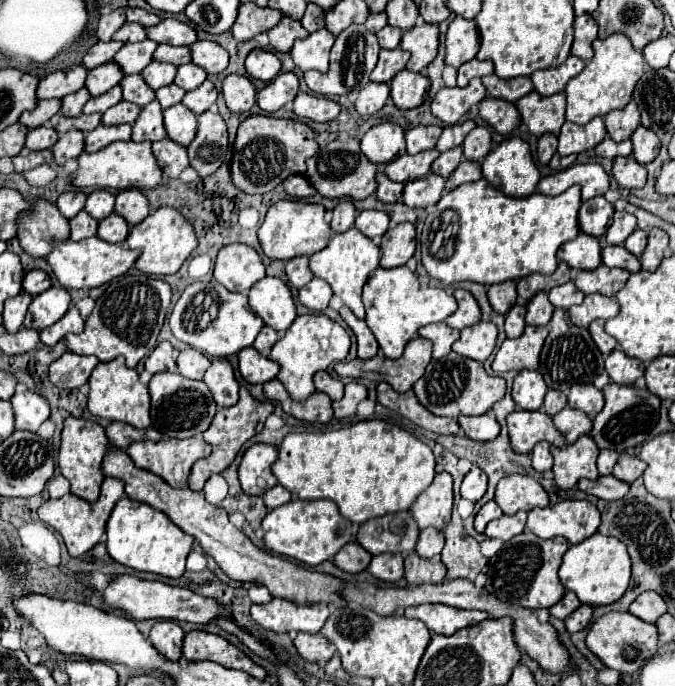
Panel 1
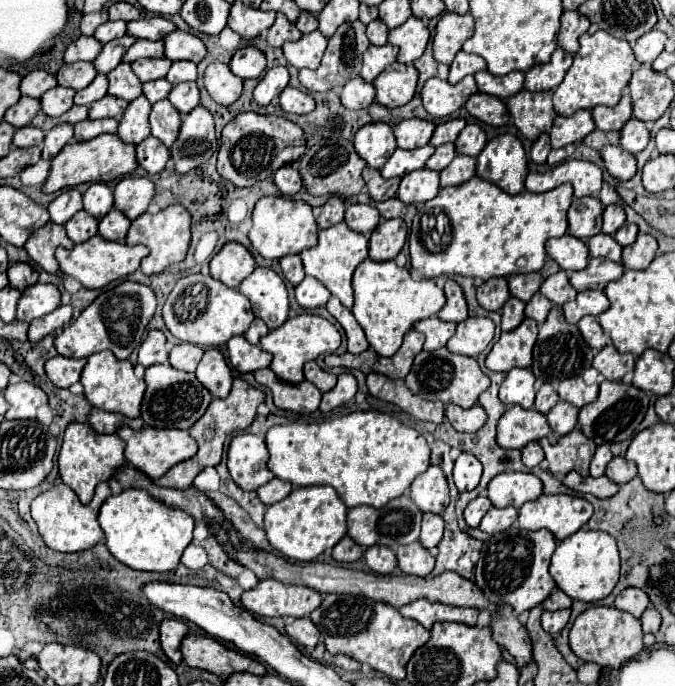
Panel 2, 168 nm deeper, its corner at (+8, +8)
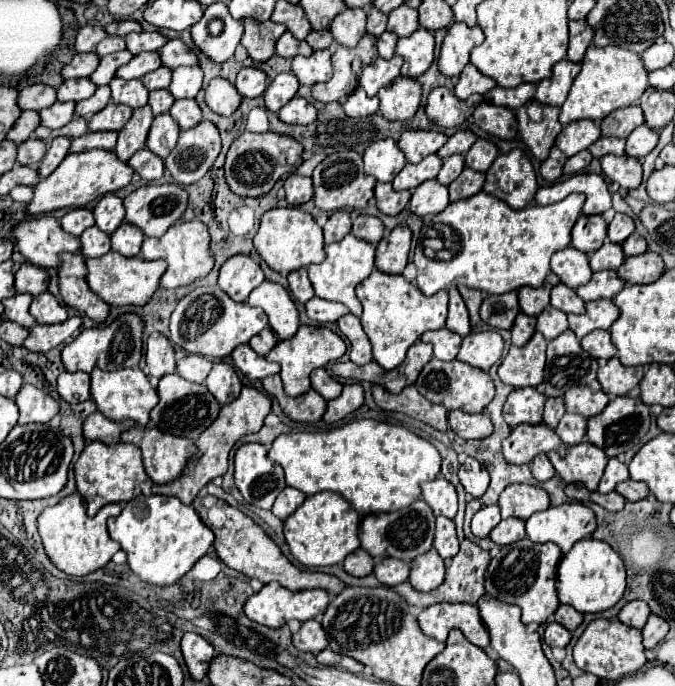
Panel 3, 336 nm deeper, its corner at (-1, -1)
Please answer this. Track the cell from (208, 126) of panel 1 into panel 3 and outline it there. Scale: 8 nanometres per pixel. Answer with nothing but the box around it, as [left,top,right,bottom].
[165,121,219,185]

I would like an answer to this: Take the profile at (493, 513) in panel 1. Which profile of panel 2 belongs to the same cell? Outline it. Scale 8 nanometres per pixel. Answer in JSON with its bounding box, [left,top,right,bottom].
[464,494,492,528]

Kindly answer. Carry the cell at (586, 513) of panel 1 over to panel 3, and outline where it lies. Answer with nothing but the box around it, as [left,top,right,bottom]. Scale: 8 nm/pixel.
[527,501,595,553]

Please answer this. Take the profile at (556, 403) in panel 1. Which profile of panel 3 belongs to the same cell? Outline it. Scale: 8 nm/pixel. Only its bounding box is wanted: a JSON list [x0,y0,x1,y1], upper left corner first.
[543,397,565,427]

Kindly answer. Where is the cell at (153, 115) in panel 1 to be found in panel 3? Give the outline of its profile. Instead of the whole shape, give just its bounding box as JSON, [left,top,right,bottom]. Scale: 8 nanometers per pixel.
[115,105,153,161]

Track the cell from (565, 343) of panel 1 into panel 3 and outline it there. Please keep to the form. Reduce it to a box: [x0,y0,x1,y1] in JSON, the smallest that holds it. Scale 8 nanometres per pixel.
[539,329,597,397]

